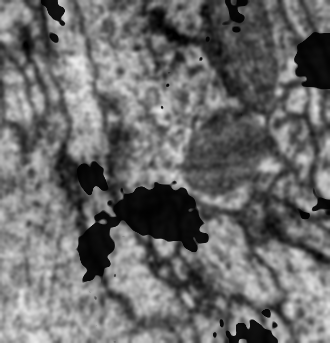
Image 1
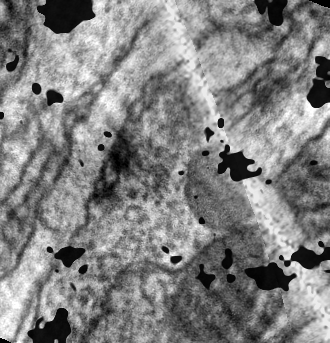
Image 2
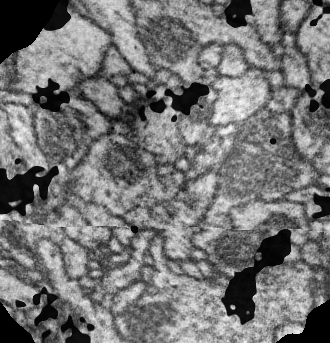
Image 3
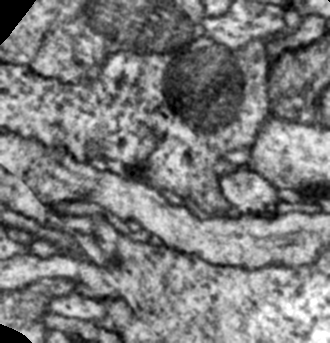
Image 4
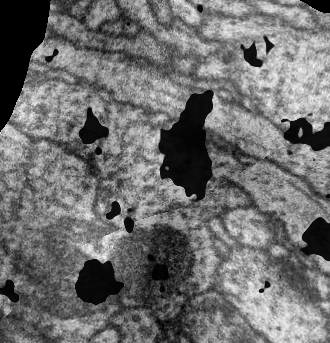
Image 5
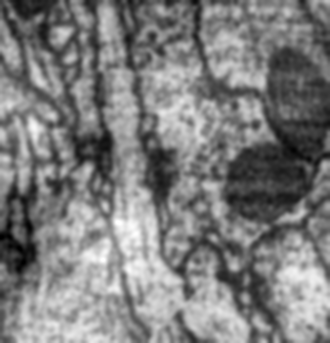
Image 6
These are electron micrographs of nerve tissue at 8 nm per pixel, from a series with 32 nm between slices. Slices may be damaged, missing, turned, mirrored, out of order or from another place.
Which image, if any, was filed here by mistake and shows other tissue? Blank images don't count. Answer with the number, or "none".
3

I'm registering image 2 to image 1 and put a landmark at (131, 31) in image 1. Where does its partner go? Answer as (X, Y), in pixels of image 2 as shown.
(108, 270)

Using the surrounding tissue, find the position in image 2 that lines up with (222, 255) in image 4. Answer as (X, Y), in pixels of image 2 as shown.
(153, 29)

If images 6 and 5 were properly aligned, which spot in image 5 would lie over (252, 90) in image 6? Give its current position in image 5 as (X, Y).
(97, 210)

